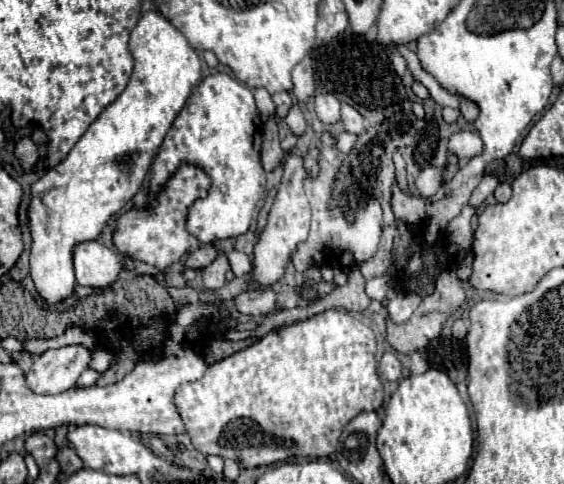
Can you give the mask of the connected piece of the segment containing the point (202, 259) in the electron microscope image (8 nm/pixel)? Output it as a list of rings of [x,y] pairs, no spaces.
[[[201,245],[199,249],[191,251],[185,259],[185,267],[191,267],[191,269],[203,269],[207,267],[209,263],[215,261],[215,257],[219,255],[217,247],[215,245]]]

